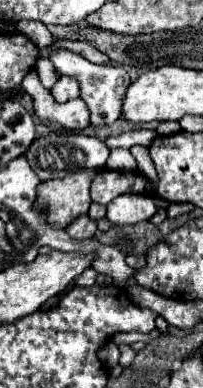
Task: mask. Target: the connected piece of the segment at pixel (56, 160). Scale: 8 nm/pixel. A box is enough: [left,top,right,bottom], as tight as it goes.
[27,134,109,180]

